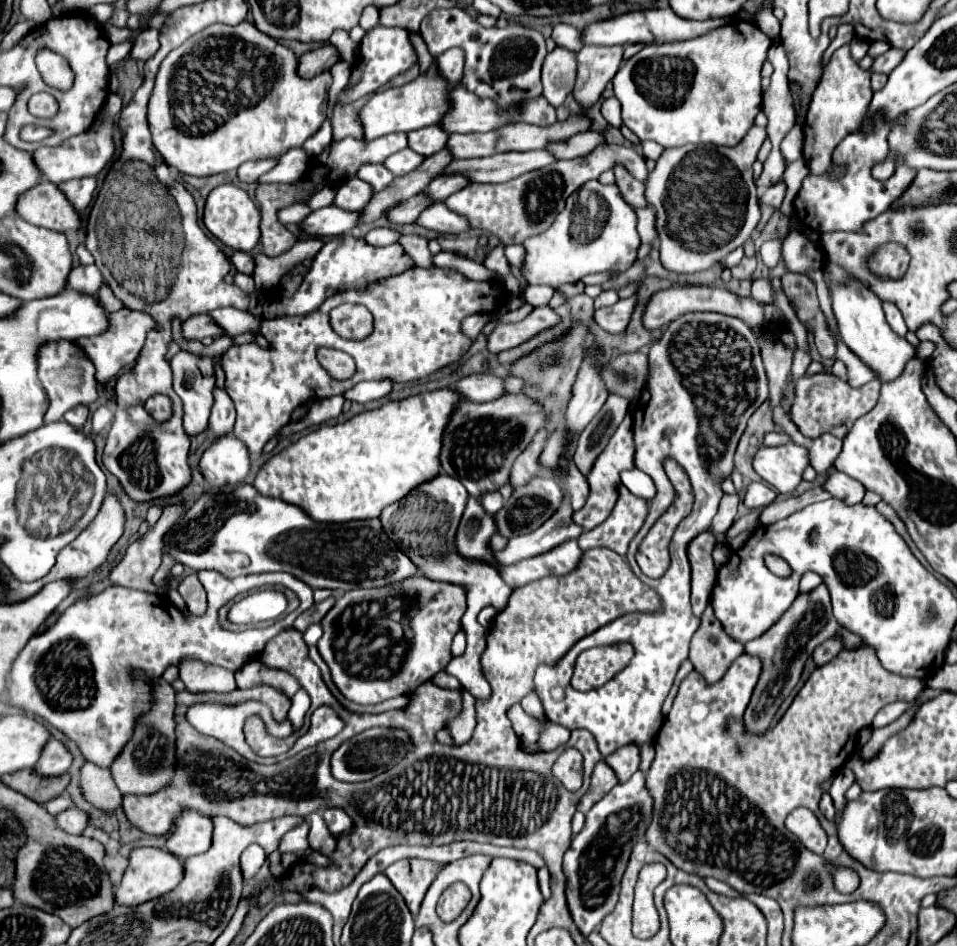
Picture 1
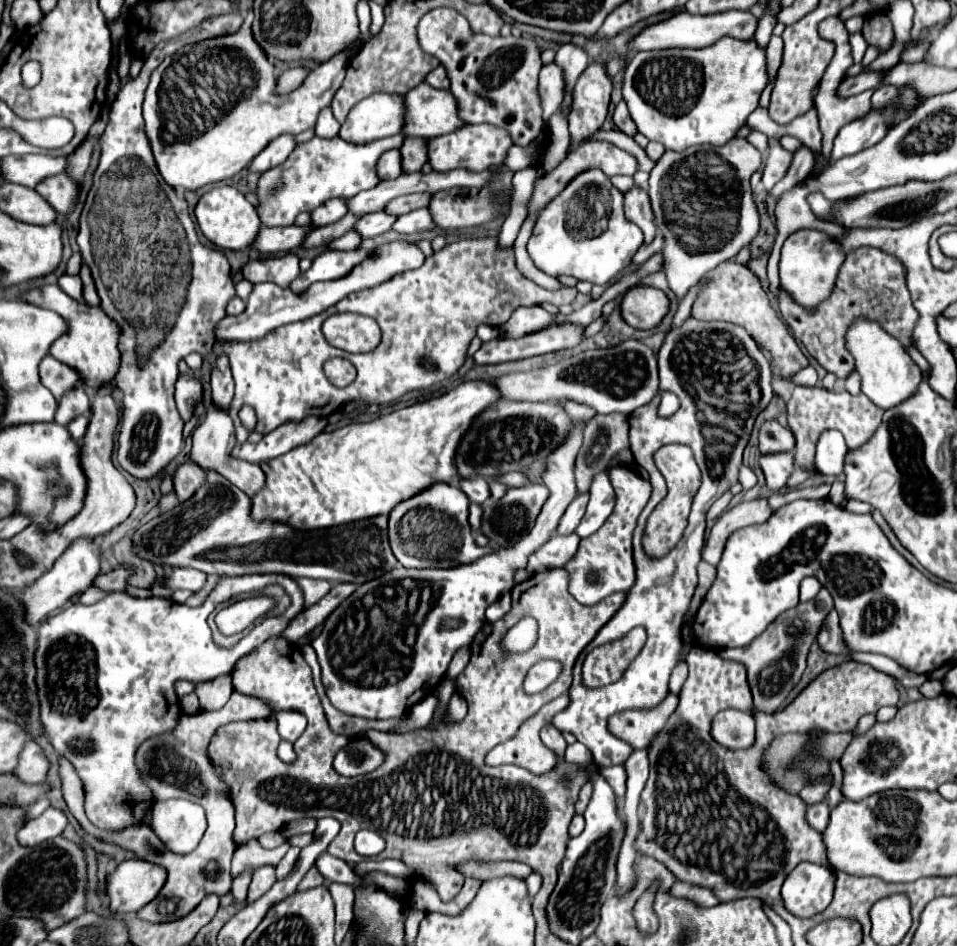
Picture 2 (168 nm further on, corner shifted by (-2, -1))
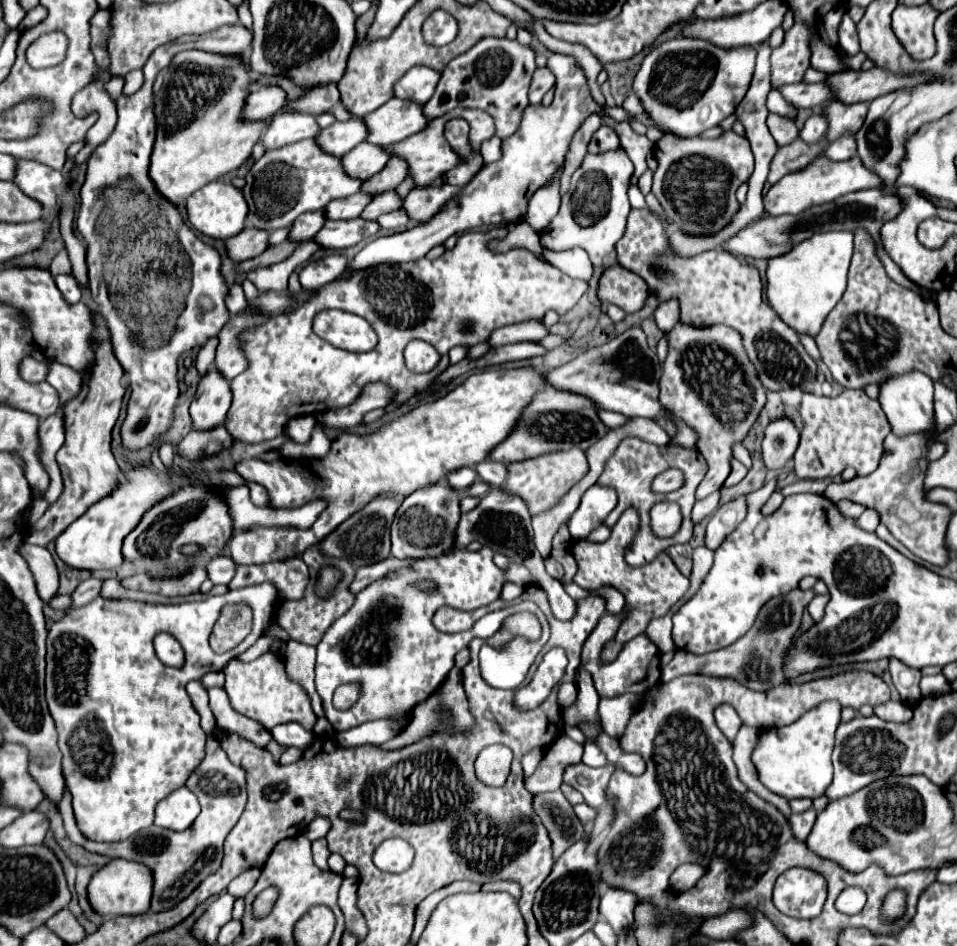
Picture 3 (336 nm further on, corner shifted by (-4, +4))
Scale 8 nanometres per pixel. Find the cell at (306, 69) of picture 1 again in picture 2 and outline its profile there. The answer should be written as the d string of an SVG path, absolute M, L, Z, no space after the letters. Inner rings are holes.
M302 66L282 72L282 76L278 78L278 94L288 94L288 92L296 90L298 86L302 86L302 82L308 74L310 74L310 70L302 68Z

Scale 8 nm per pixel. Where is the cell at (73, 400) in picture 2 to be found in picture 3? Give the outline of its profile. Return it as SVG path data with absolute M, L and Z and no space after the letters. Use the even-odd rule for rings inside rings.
M52 361L46 373L46 383L56 387L62 401L68 401L68 397L74 397L76 389L80 389L80 373L74 369L68 369L66 365Z

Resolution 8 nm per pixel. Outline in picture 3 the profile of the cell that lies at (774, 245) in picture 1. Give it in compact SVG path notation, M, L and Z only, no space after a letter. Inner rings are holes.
M844 135L824 149L824 157L830 161L846 161L848 157L854 157L854 155L856 155L854 135Z

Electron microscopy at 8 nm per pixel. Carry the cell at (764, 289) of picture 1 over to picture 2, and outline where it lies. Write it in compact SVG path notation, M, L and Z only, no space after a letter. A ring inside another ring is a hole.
M870 246L846 256L844 270L838 272L832 294L816 308L796 304L784 288L778 290L778 308L784 322L792 328L796 340L806 346L810 356L814 356L820 366L834 372L838 380L844 380L854 370L854 358L850 358L850 352L846 350L844 334L846 326L856 318L856 312L882 322L886 332L896 336L902 346L910 344L910 330L914 330L914 322L918 320L918 312L914 310L906 288L906 266L896 256Z

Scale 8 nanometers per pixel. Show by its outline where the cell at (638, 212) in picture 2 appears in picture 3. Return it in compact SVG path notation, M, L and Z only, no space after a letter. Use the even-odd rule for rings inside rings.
M632 209L622 239L616 243L618 263L640 275L648 291L656 295L660 303L678 299L680 321L706 327L706 325L728 325L742 335L742 345L748 359L752 361L760 383L766 391L782 391L782 381L788 387L796 387L804 393L814 393L814 381L818 367L800 343L798 333L780 321L772 313L764 297L764 287L758 271L752 265L744 265L738 257L720 249L704 251L692 257L680 257L668 249L668 235L662 223L642 209Z

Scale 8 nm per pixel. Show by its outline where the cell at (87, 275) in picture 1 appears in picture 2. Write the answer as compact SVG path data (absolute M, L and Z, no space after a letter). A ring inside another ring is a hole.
M62 274L62 276L58 278L58 286L60 286L68 296L72 296L74 300L84 300L84 298L82 298L82 280L80 280L80 276Z

